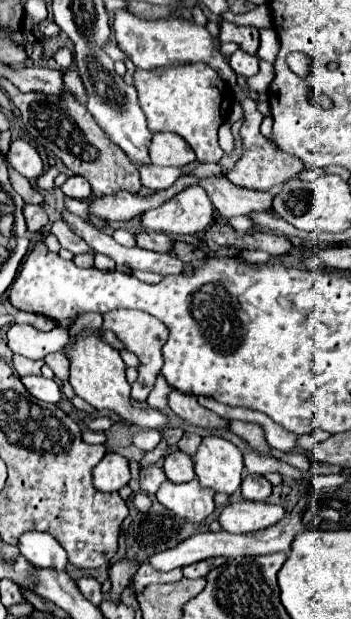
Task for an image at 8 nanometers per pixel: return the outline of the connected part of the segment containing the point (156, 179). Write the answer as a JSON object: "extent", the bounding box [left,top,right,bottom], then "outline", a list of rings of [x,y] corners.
{"extent":[139,161,199,191],"outline":[[[199,161],[189,163],[189,165],[185,165],[185,167],[179,167],[179,169],[177,169],[177,167],[141,165],[141,167],[139,167],[139,173],[141,173],[141,181],[143,181],[143,185],[145,185],[147,189],[151,189],[151,191],[159,191],[159,189],[167,189],[167,187],[171,187],[171,185],[177,181],[177,177],[191,173],[197,165],[199,165]]]}

